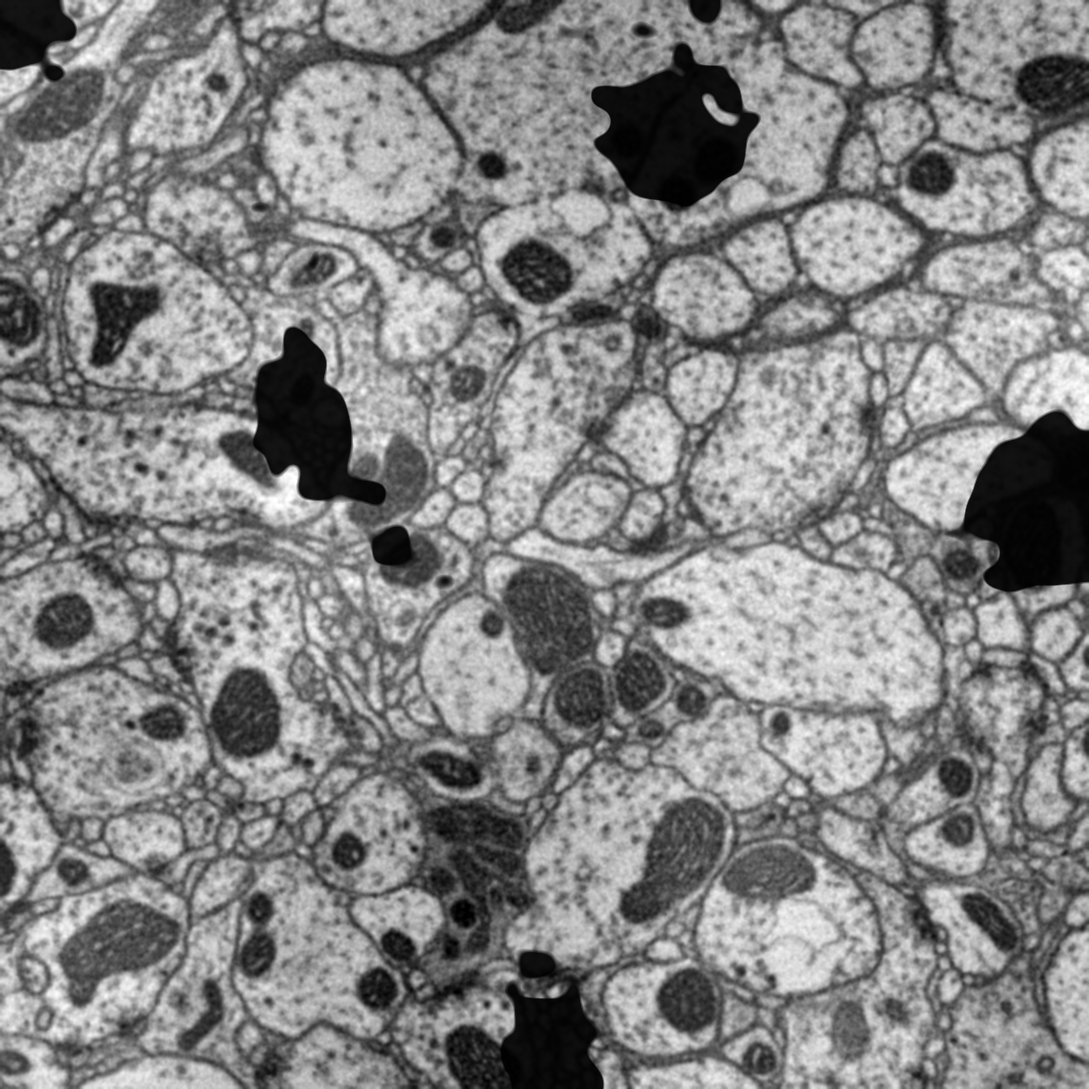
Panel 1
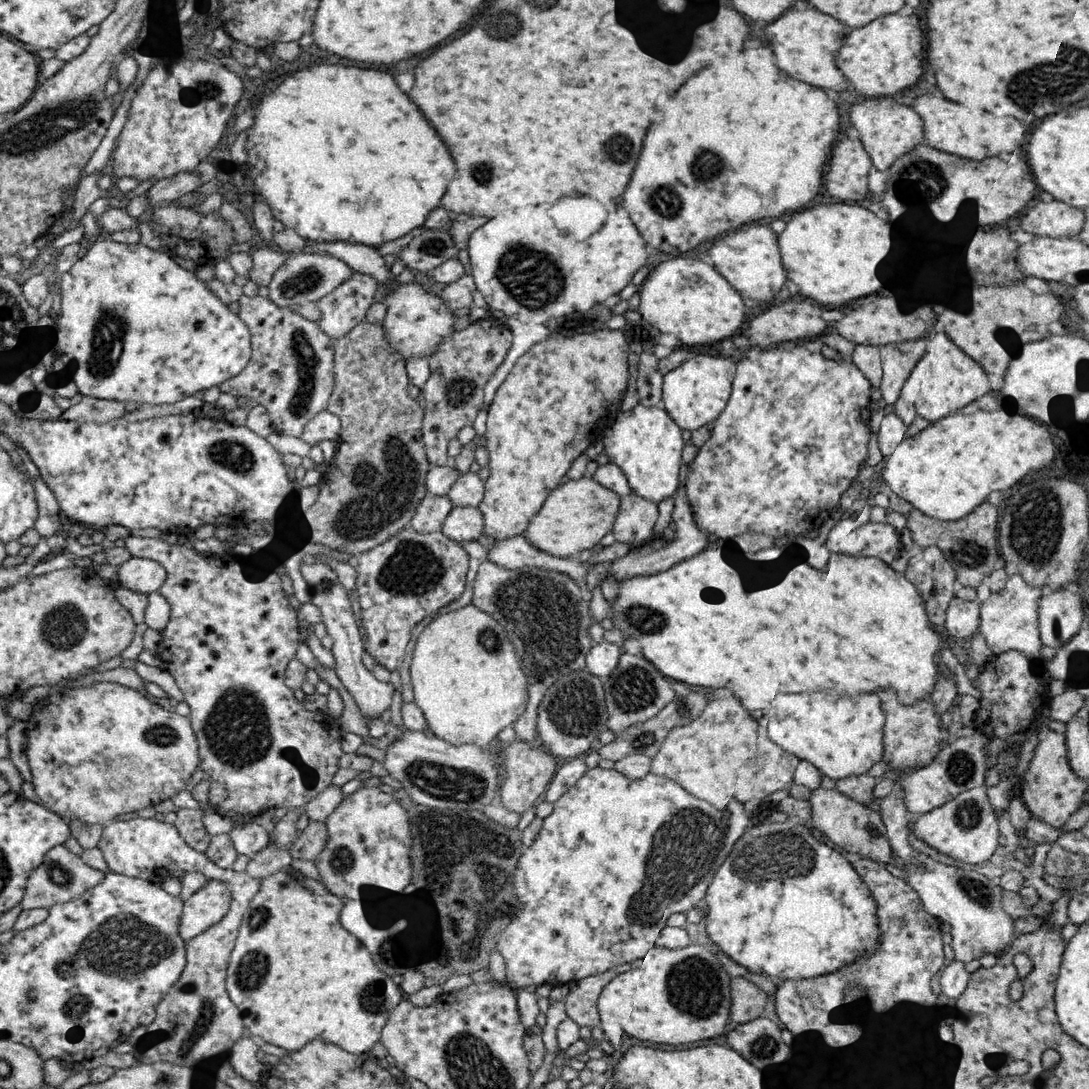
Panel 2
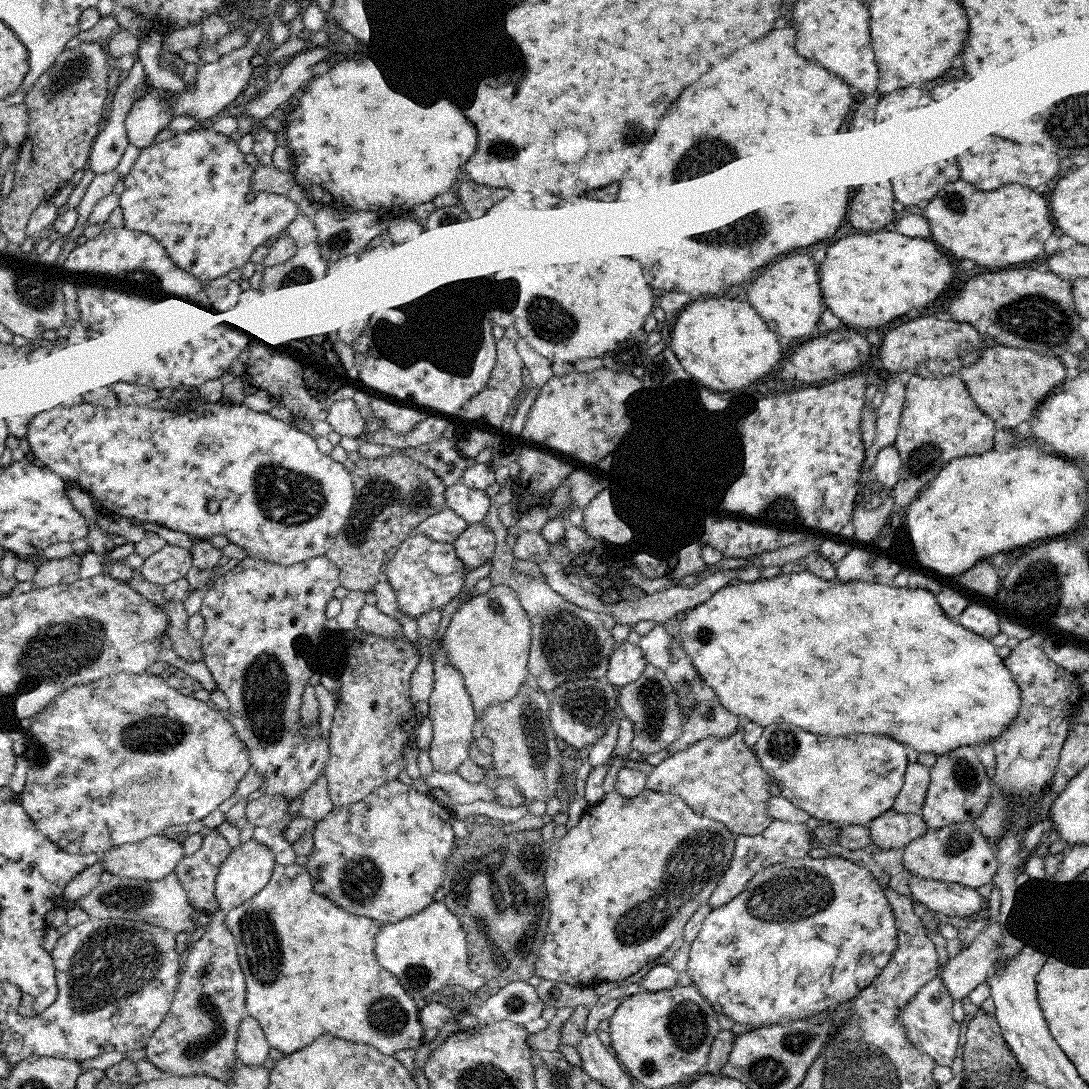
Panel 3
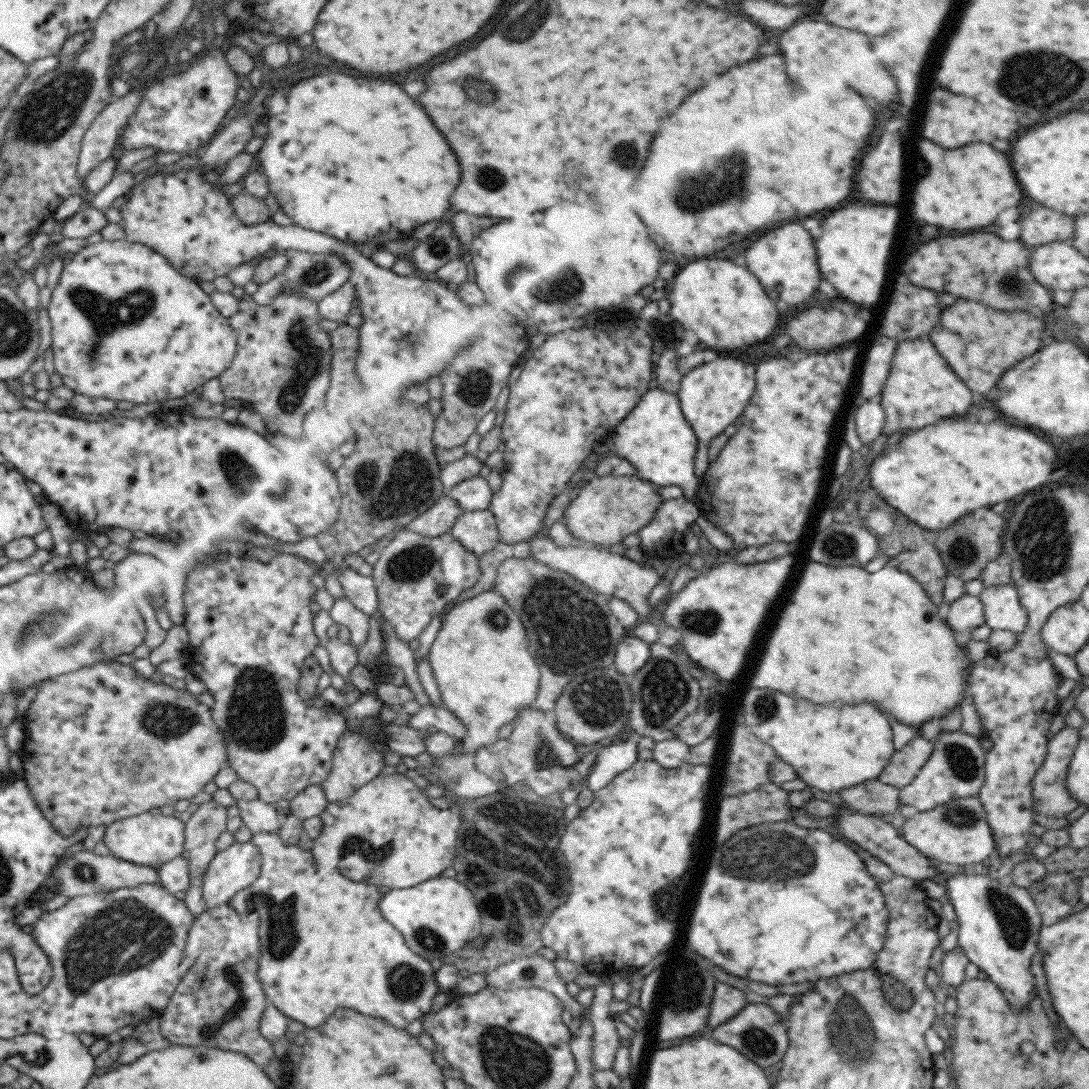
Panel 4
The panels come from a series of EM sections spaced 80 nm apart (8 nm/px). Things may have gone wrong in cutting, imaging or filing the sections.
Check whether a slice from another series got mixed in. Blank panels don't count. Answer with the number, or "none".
none

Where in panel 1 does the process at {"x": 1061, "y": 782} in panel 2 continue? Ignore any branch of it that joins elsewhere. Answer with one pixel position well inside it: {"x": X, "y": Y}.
{"x": 1044, "y": 804}

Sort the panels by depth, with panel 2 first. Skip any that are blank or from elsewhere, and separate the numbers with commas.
2, 1, 4, 3

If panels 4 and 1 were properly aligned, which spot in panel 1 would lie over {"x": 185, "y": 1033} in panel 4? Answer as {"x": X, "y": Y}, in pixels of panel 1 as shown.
{"x": 164, "y": 1042}

